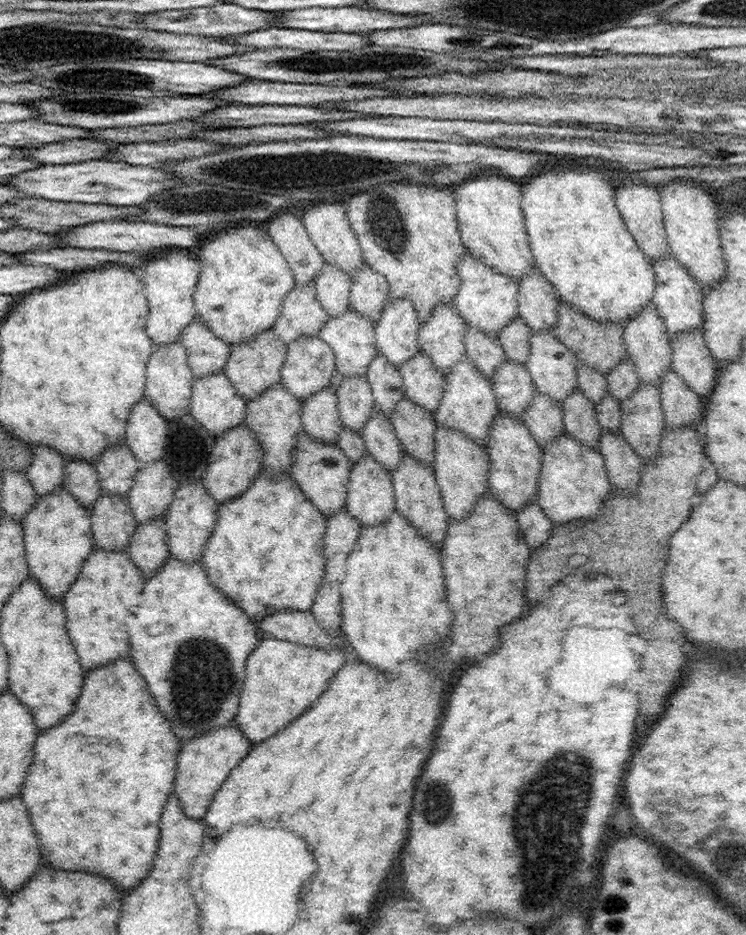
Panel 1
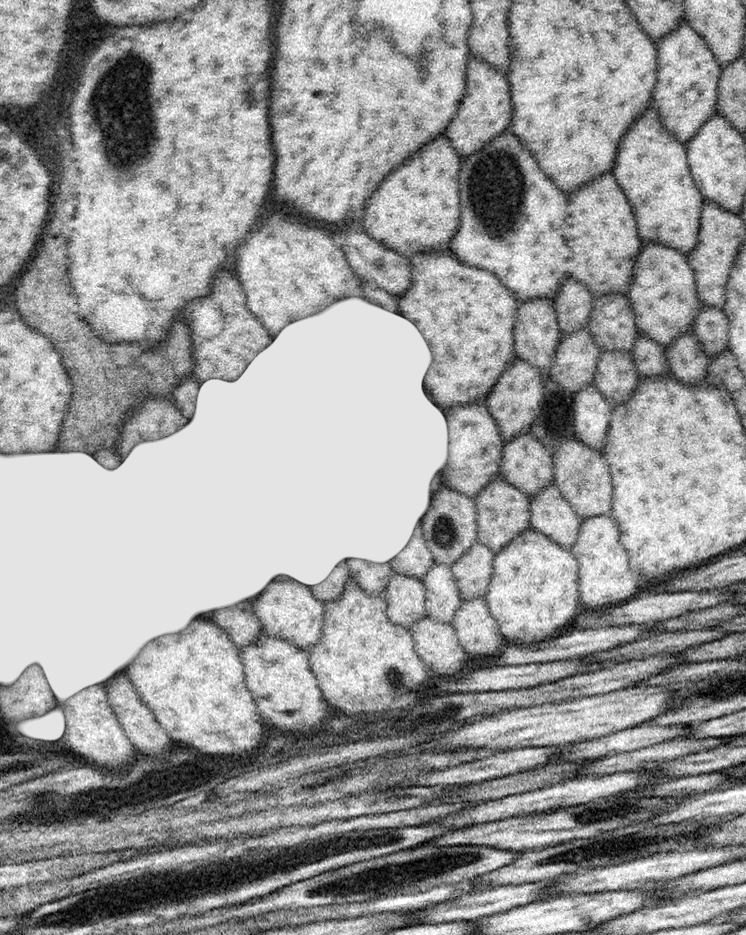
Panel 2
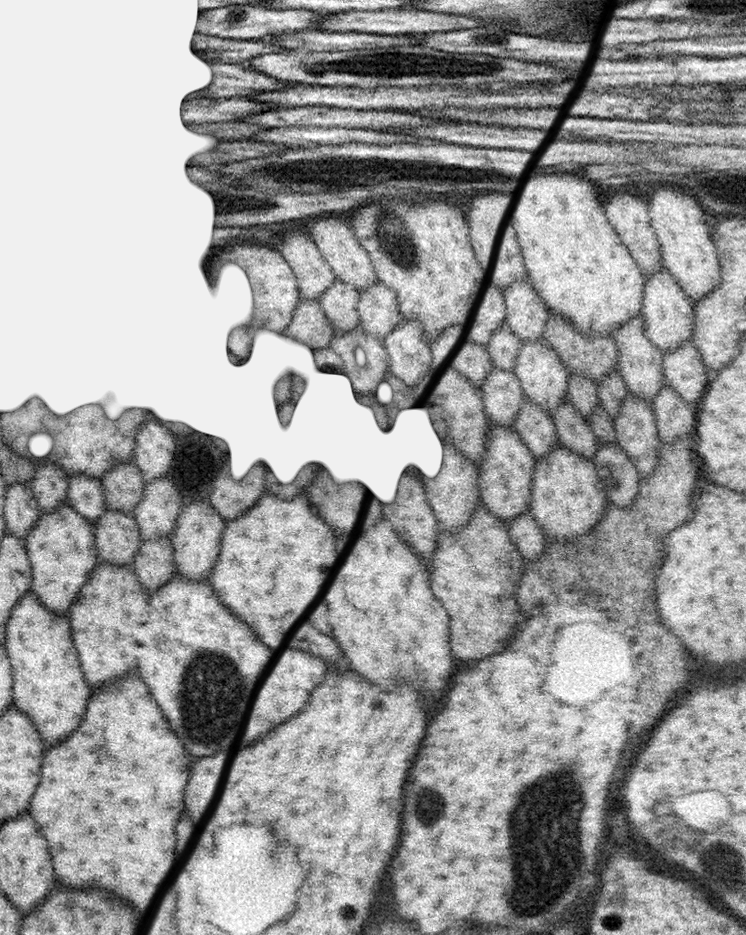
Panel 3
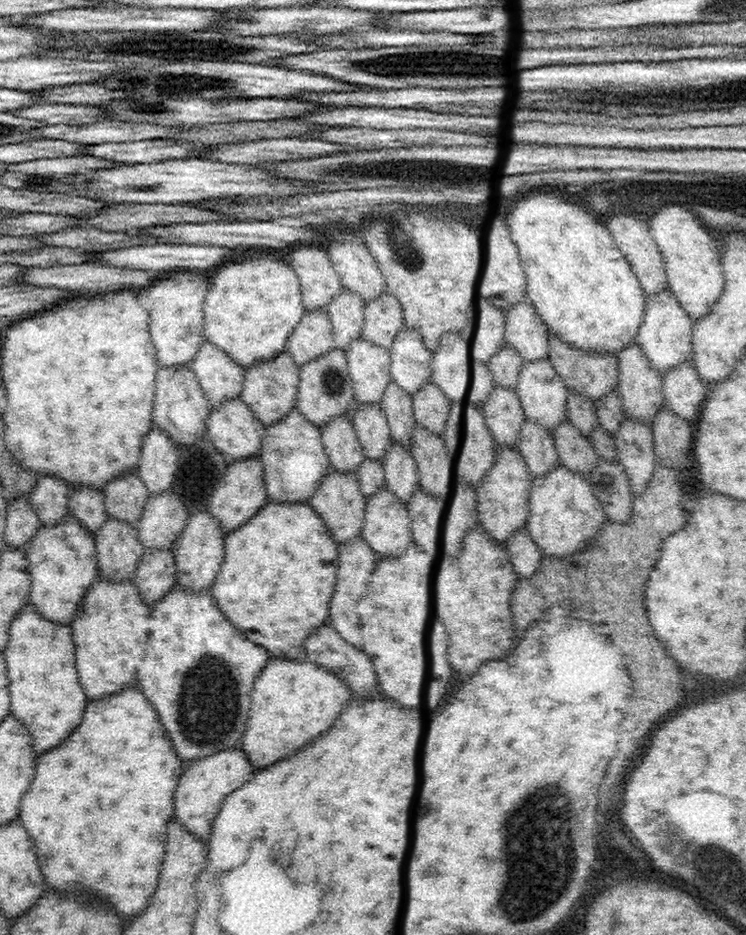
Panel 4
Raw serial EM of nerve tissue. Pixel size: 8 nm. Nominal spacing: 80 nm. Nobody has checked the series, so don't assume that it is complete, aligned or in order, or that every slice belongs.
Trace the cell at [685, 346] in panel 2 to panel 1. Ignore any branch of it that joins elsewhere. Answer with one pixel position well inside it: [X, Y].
[45, 474]

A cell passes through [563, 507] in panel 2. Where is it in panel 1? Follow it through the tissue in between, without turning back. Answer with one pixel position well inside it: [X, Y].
[209, 355]

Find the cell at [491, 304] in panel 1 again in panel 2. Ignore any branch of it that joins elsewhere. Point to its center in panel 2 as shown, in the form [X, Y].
[285, 609]

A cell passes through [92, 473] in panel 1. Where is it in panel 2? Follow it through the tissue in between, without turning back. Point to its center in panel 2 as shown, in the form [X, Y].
[649, 361]

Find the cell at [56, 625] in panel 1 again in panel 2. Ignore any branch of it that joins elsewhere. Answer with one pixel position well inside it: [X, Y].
[653, 171]

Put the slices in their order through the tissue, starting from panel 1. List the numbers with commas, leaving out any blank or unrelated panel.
1, 3, 4, 2

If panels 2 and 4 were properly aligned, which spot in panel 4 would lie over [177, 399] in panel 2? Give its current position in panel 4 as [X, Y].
[538, 571]

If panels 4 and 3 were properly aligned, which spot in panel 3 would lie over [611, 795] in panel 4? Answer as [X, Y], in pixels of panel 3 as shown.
[617, 794]

